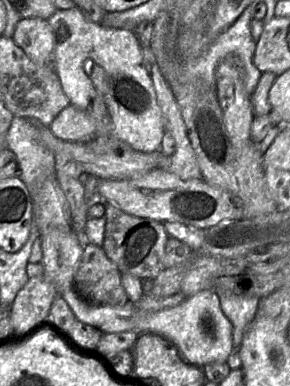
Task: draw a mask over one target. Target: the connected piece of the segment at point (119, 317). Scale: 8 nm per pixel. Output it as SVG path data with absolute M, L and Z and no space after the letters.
M70 288L58 295L61 295L67 302L77 320L97 328L103 334L125 331L159 334L173 343L176 351L179 352L179 357L201 368L210 363L225 363L233 349L232 324L222 312L219 297L214 290L200 291L193 296L187 297L178 306L161 311L141 310L129 301L123 306L92 306L84 302L74 288Z

